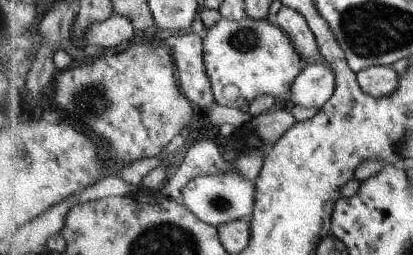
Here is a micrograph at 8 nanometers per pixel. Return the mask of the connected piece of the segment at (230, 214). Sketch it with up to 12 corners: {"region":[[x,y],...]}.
{"region":[[237,170],[194,178],[184,203],[220,227],[251,219],[255,182]]}

